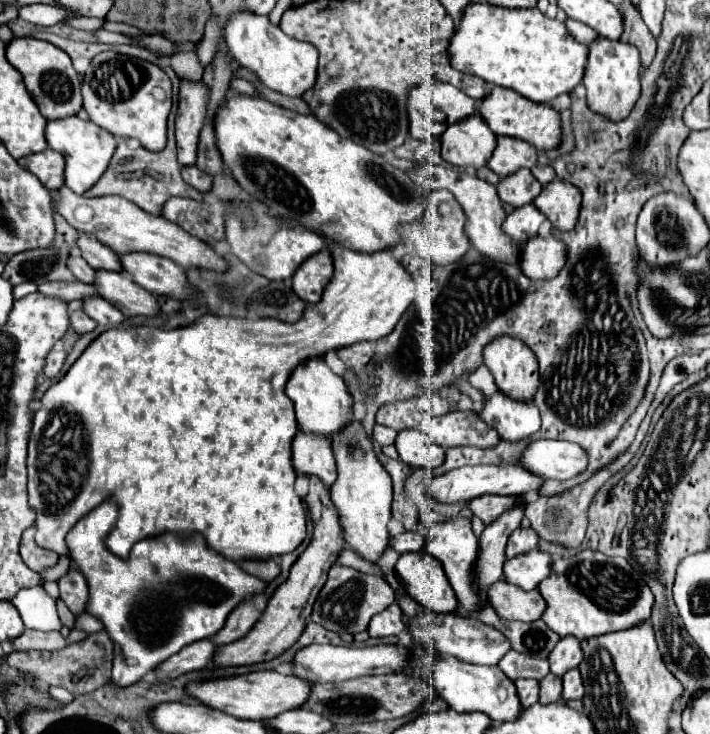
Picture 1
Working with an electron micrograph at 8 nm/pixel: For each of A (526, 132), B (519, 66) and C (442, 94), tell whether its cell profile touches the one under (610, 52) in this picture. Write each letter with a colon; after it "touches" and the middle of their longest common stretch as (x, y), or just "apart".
A: apart
B: touches (586, 63)
C: apart

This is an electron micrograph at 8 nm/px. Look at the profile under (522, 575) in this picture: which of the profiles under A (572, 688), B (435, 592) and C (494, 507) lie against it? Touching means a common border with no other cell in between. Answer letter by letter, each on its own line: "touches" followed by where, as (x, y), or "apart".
A: apart
B: apart
C: apart

